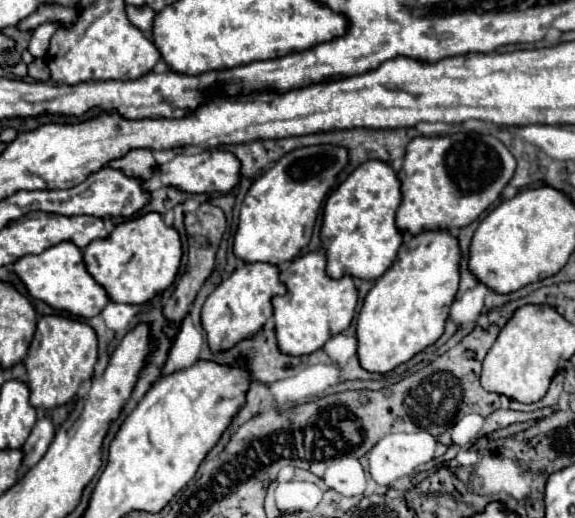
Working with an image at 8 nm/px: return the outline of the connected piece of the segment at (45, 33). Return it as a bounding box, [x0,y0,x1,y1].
[29,24,59,58]

